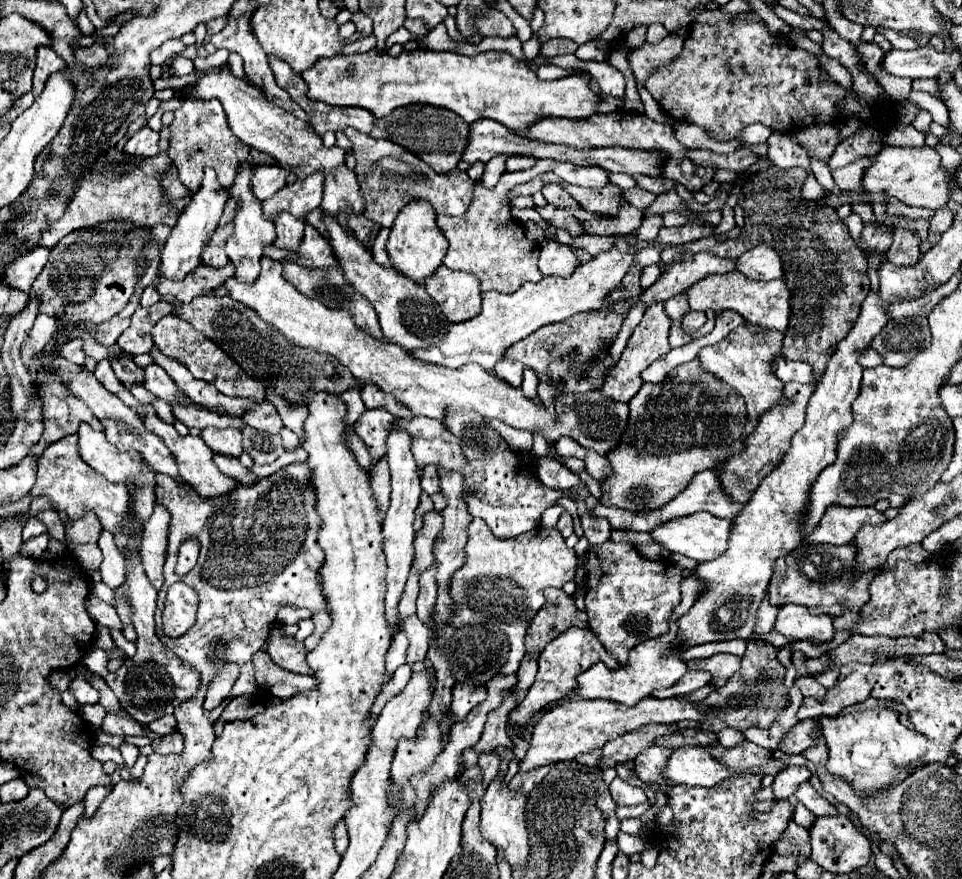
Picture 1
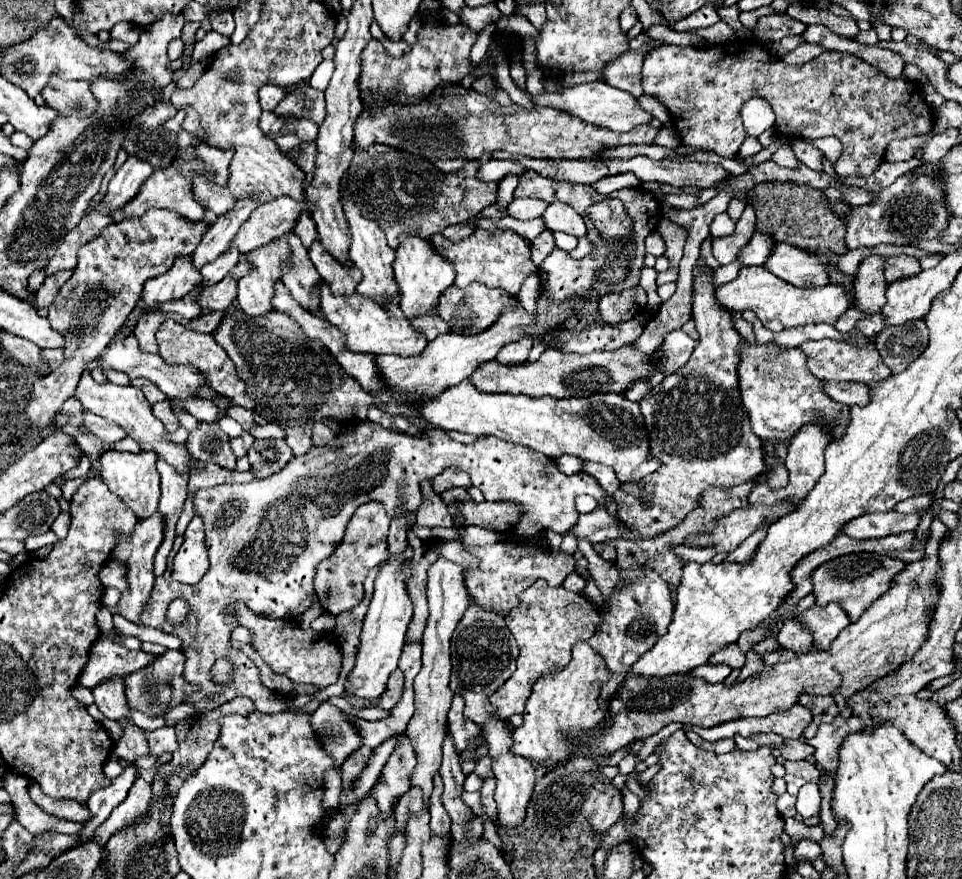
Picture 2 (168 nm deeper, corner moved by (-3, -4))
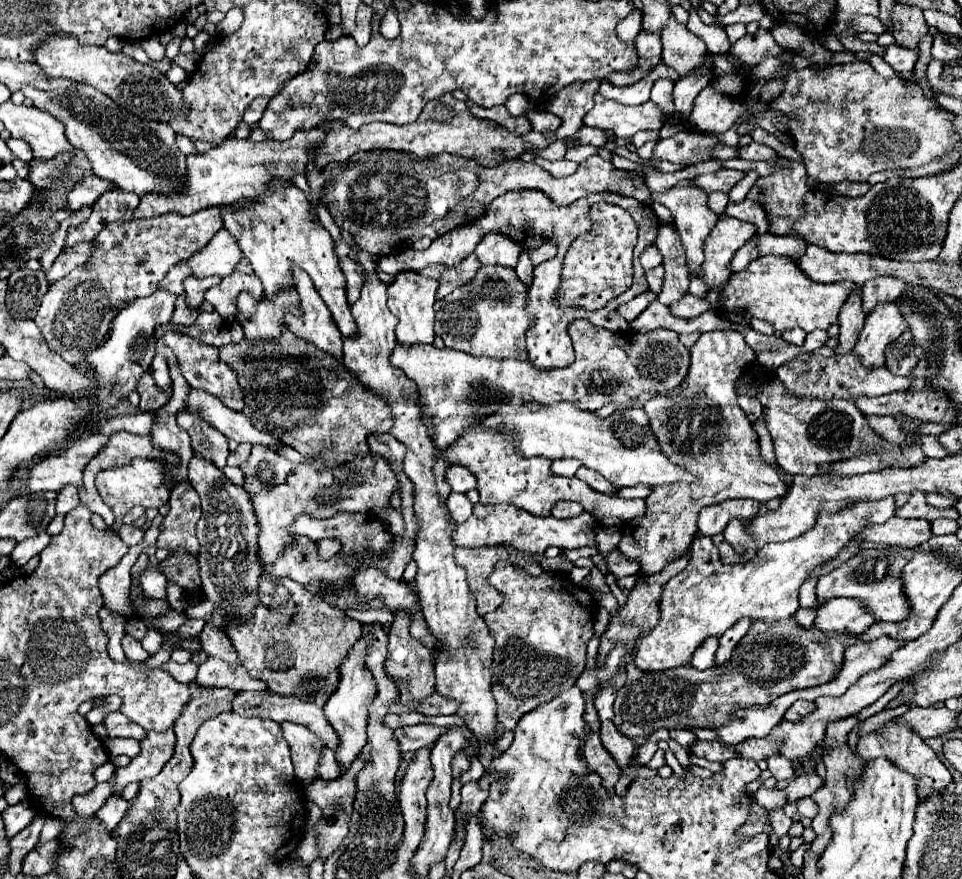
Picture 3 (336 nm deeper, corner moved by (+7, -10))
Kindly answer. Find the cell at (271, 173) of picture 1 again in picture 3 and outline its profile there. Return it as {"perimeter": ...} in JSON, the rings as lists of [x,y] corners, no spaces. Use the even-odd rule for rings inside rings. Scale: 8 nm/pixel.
{"perimeter":[[[188,260],[186,262],[180,262],[176,266],[172,266],[172,270],[166,274],[166,278],[158,284],[158,288],[166,288],[174,294],[182,294],[184,292],[184,278],[190,276],[192,270],[188,270]]]}

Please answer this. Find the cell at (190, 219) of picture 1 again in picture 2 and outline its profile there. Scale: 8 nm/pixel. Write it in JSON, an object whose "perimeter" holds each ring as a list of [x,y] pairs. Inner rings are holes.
{"perimeter":[[[190,258],[176,260],[174,266],[170,268],[170,272],[166,272],[154,280],[148,280],[144,284],[144,292],[142,292],[144,310],[156,312],[160,304],[184,298],[200,282],[202,282],[202,276],[194,266],[190,266]]]}

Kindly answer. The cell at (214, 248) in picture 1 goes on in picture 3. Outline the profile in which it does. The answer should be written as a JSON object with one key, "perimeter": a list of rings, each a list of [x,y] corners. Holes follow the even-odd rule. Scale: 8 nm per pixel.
{"perimeter":[[[188,276],[188,278],[184,280],[186,304],[192,306],[192,308],[198,308],[198,306],[202,304],[202,300],[204,300],[204,292],[206,292],[208,288],[216,286],[220,280],[222,280],[222,278],[216,278],[216,276],[212,276],[212,278],[192,278],[192,276]]]}

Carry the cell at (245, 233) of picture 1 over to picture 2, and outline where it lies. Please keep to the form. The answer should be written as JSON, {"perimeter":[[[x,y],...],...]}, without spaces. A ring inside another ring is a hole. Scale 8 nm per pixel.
{"perimeter":[[[278,238],[272,240],[270,244],[266,244],[266,248],[258,248],[258,252],[250,252],[250,256],[244,256],[246,260],[250,260],[254,264],[254,272],[250,272],[250,276],[244,276],[242,280],[238,280],[238,302],[242,312],[246,312],[246,316],[266,316],[268,312],[274,310],[272,306],[272,298],[274,298],[274,284],[282,278],[282,266],[292,266],[292,250],[286,242],[286,238]]]}

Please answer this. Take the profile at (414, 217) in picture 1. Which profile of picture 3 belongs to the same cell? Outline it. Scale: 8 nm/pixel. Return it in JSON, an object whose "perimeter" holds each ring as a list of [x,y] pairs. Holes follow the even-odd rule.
{"perimeter":[[[402,270],[394,276],[394,282],[388,286],[388,308],[398,316],[396,324],[396,340],[402,344],[432,344],[434,340],[434,302],[436,302],[436,286],[434,278],[420,276],[414,270]]]}

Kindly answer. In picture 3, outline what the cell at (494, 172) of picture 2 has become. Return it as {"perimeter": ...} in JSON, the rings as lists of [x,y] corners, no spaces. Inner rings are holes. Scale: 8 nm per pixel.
{"perimeter":[[[535,157],[534,162],[552,174],[554,177],[564,177],[573,174],[577,169],[575,162],[563,159],[561,161],[548,161],[546,159]]]}

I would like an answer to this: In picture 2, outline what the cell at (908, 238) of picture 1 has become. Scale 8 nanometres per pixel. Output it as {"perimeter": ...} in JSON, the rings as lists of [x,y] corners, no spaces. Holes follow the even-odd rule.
{"perimeter":[[[892,256],[890,260],[886,260],[884,264],[884,276],[886,282],[896,282],[900,278],[908,278],[908,276],[916,276],[920,272],[920,262],[910,258],[910,256]]]}

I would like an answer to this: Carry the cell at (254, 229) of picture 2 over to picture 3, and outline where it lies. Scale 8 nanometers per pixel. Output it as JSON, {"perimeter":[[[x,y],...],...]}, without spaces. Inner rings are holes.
{"perimeter":[[[222,228],[220,232],[216,232],[212,242],[204,246],[204,250],[200,250],[190,258],[190,268],[192,268],[192,274],[198,278],[228,276],[232,274],[240,258],[242,258],[242,250],[236,238]]]}

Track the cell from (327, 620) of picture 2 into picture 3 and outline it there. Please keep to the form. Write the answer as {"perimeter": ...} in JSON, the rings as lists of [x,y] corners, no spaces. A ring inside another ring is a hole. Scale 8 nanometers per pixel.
{"perimeter":[[[347,610],[346,614],[348,615],[348,618],[355,619],[362,625],[370,623],[380,623],[385,625],[386,623],[391,624],[394,620],[393,613],[385,610]]]}

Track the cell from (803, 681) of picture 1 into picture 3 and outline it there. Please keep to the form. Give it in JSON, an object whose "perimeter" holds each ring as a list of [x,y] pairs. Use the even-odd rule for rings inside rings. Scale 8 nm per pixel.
{"perimeter":[[[804,700],[794,702],[788,708],[788,712],[784,714],[784,720],[788,720],[788,722],[800,722],[800,718],[804,718],[804,714],[810,714],[814,708],[816,708],[814,702],[804,702]]]}

